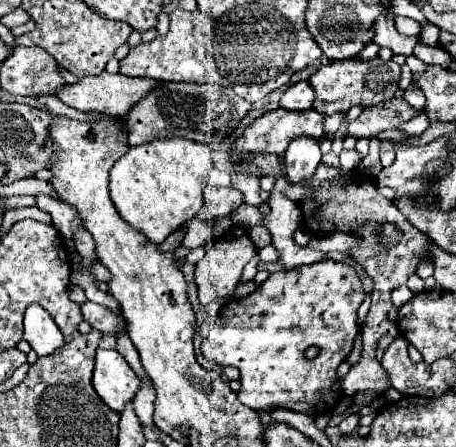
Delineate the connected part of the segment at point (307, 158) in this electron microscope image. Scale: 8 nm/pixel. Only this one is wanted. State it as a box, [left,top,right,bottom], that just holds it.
[285,137,321,183]

